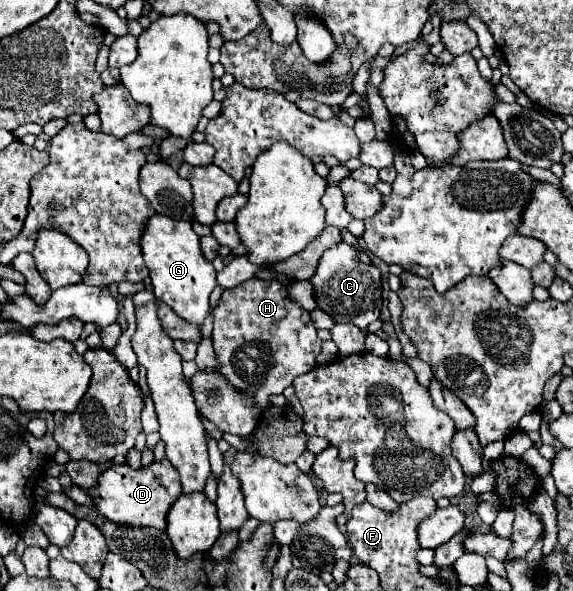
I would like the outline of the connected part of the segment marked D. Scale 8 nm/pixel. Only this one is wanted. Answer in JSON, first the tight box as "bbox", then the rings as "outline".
{"bbox":[88,459,180,531],"outline":[[[168,459],[154,461],[150,467],[142,467],[140,471],[134,471],[128,463],[122,463],[106,469],[98,479],[98,487],[88,489],[88,493],[94,497],[96,509],[106,519],[118,525],[144,525],[164,531],[168,509],[180,495],[180,473],[168,465]]]}

